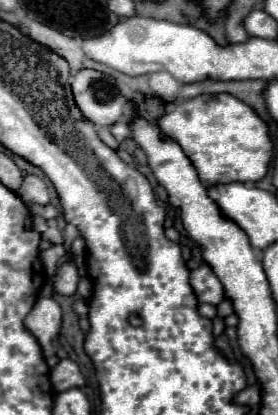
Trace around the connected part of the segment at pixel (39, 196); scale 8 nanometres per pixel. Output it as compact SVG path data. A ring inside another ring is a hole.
M26 175L23 178L19 194L26 204L49 204L49 190L41 176Z

